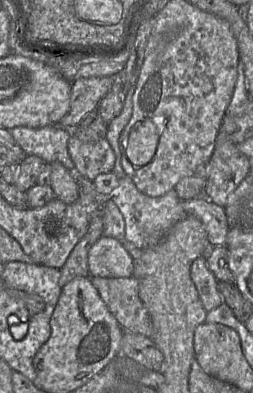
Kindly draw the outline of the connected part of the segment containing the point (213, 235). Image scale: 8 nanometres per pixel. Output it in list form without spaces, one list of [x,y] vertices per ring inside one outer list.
[[[203,195],[181,200],[181,206],[187,215],[201,220],[211,246],[225,245],[231,225],[224,207],[212,203]]]

